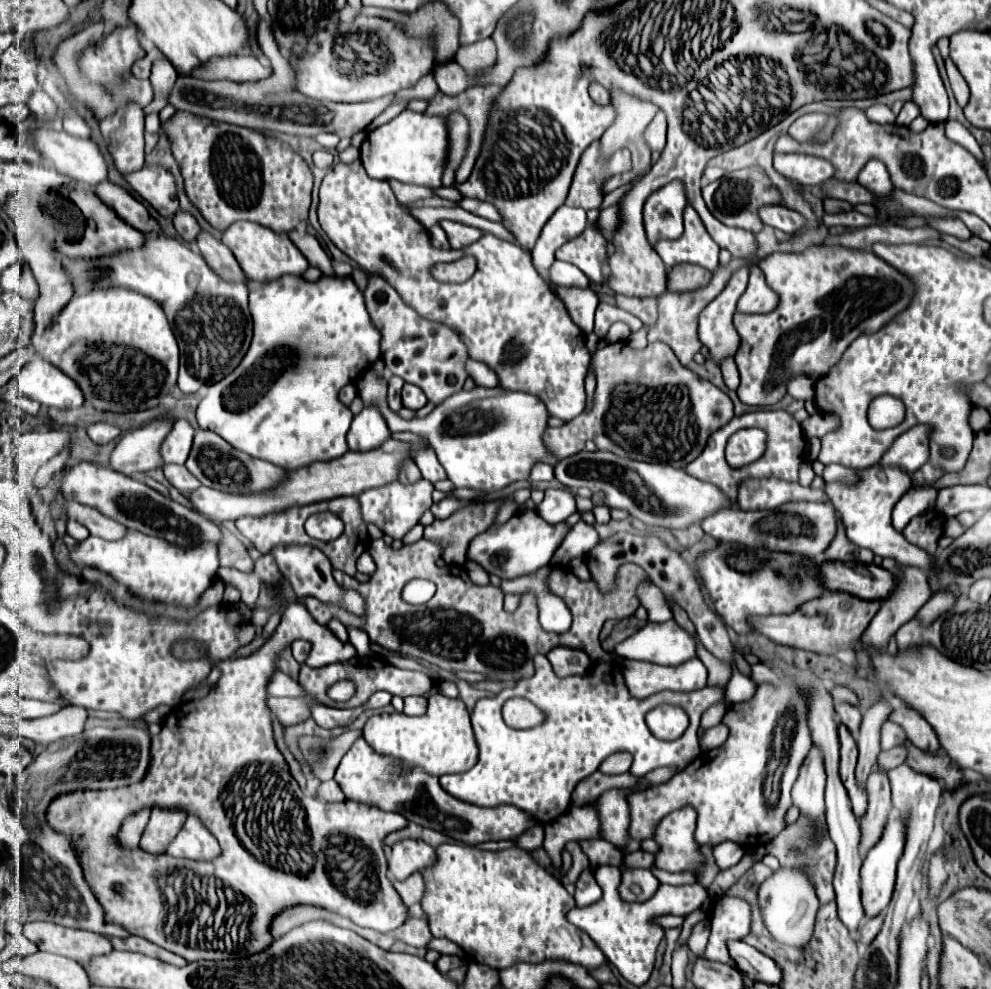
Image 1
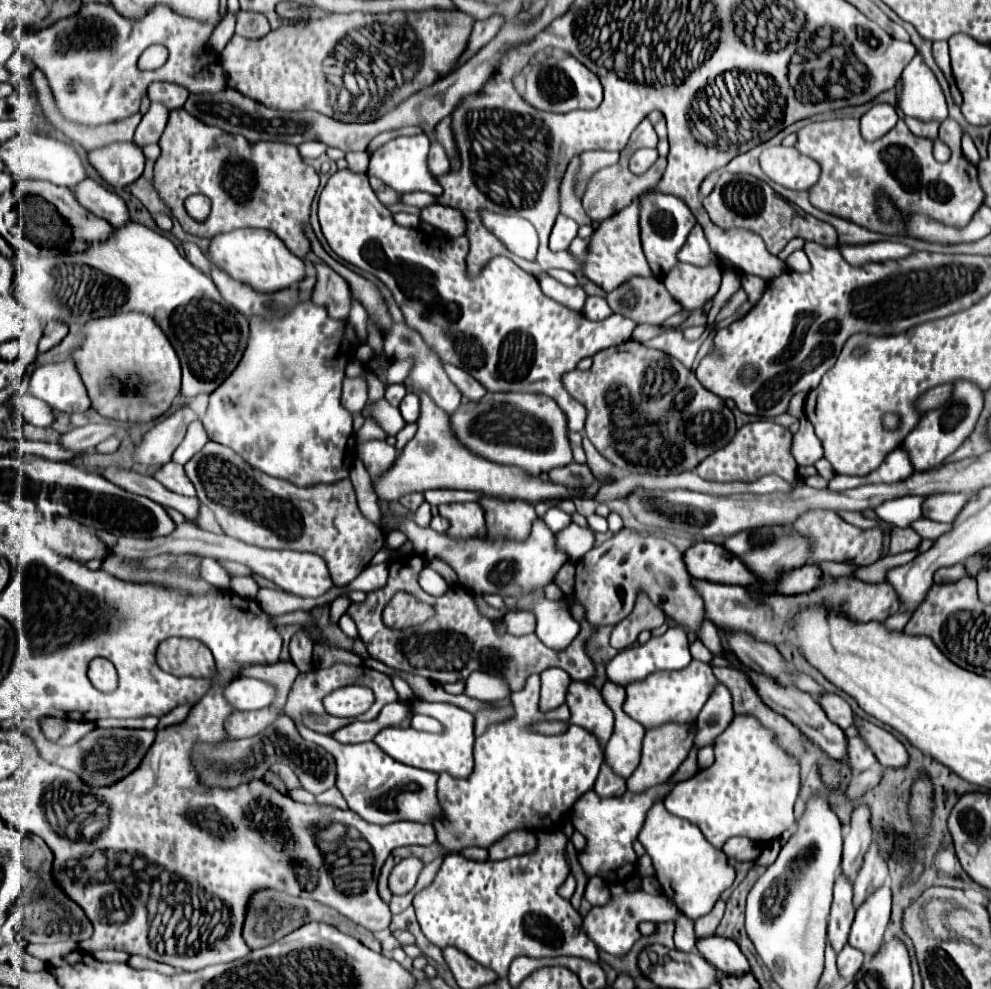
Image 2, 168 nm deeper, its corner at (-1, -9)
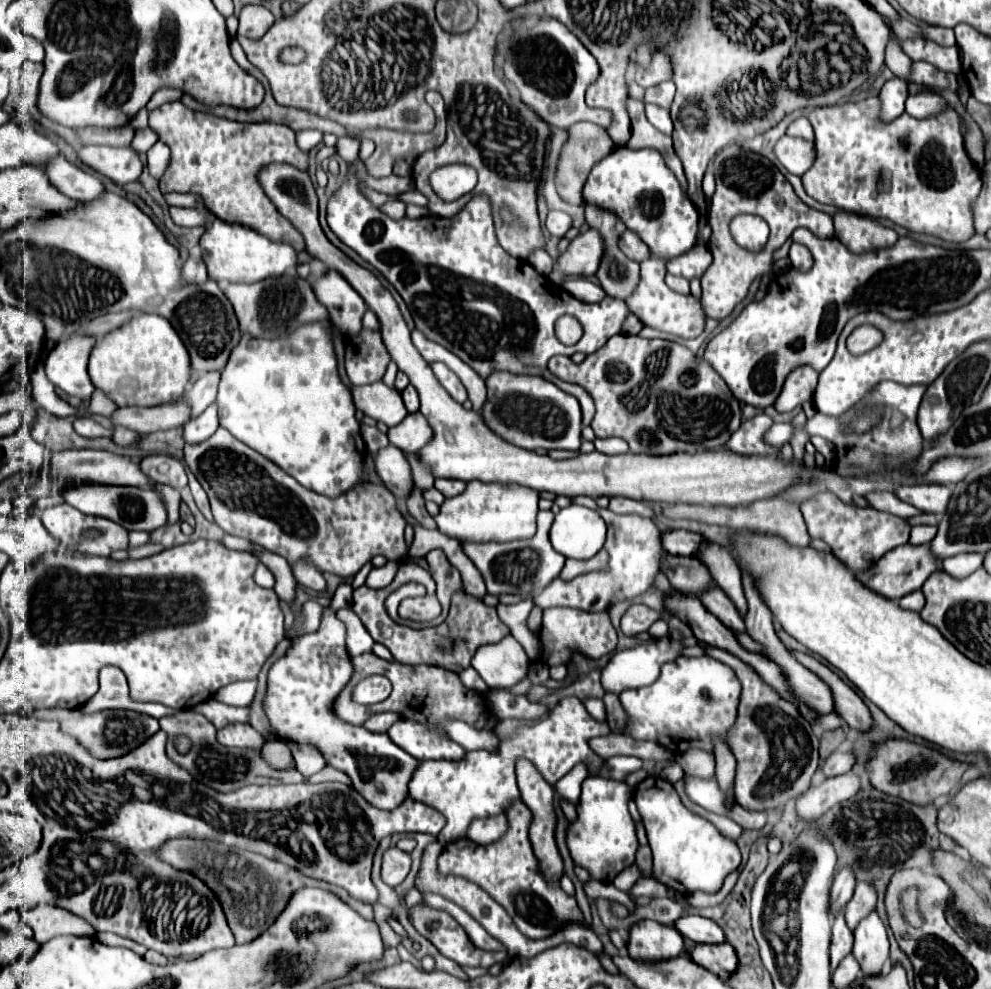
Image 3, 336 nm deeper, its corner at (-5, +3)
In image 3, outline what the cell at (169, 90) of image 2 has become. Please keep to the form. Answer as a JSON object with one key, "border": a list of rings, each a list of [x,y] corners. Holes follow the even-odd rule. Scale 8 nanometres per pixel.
{"border":[[[162,88],[162,89],[158,90],[157,92],[155,92],[146,106],[148,111],[151,112],[151,111],[153,111],[153,109],[160,107],[161,105],[163,105],[165,103],[180,100],[183,95],[183,92],[181,90],[180,90],[180,92],[179,92],[179,90],[175,90],[176,96],[178,96],[178,94],[179,94],[179,99],[168,98],[168,96],[167,96],[168,93],[170,93],[173,90],[174,89],[172,89],[172,88]]]}

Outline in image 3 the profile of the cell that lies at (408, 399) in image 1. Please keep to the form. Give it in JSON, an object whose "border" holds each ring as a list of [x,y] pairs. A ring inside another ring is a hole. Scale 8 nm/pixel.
{"border":[[[407,385],[407,387],[401,391],[401,395],[403,395],[405,407],[407,407],[407,411],[409,411],[409,413],[419,411],[419,397],[417,397],[417,391],[415,391],[415,387],[413,387],[413,385]]]}

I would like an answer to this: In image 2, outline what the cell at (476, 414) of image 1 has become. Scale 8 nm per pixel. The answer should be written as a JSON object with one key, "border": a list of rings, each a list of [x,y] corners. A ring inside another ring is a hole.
{"border":[[[487,393],[477,403],[467,403],[451,415],[457,439],[473,453],[503,465],[517,465],[529,475],[539,475],[573,461],[565,415],[555,401],[537,393]]]}

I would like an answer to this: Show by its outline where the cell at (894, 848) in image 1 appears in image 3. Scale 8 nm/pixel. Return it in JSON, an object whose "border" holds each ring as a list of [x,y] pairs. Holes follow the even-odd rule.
{"border":[[[877,909],[859,921],[855,927],[853,953],[865,973],[881,973],[883,963],[889,959],[887,927],[881,921]]]}

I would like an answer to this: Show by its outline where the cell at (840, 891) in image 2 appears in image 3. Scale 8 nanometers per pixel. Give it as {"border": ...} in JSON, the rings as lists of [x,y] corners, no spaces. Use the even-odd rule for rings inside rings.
{"border":[[[837,913],[833,919],[833,937],[831,937],[831,967],[835,969],[853,947],[853,931],[845,923],[845,913]]]}

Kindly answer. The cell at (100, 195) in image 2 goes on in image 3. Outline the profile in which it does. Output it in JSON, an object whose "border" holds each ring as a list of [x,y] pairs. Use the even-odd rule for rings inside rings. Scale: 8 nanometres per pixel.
{"border":[[[63,155],[57,161],[53,161],[53,165],[47,165],[45,171],[49,173],[53,185],[61,189],[61,193],[77,201],[95,201],[105,193],[105,187],[97,177],[75,167]]]}

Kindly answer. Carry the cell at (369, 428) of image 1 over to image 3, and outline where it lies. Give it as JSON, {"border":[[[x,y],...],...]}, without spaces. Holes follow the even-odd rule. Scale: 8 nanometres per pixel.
{"border":[[[387,445],[377,451],[375,455],[375,469],[381,477],[383,485],[395,495],[405,499],[409,489],[413,487],[411,467],[405,453],[393,445]]]}

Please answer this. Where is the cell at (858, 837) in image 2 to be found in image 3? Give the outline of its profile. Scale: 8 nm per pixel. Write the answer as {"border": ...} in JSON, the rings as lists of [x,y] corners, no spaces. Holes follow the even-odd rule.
{"border":[[[845,865],[835,875],[835,881],[831,887],[831,909],[833,909],[833,913],[837,913],[837,909],[843,909],[847,905],[849,897],[853,895],[853,889],[855,889],[855,869],[853,869],[853,865]]]}

